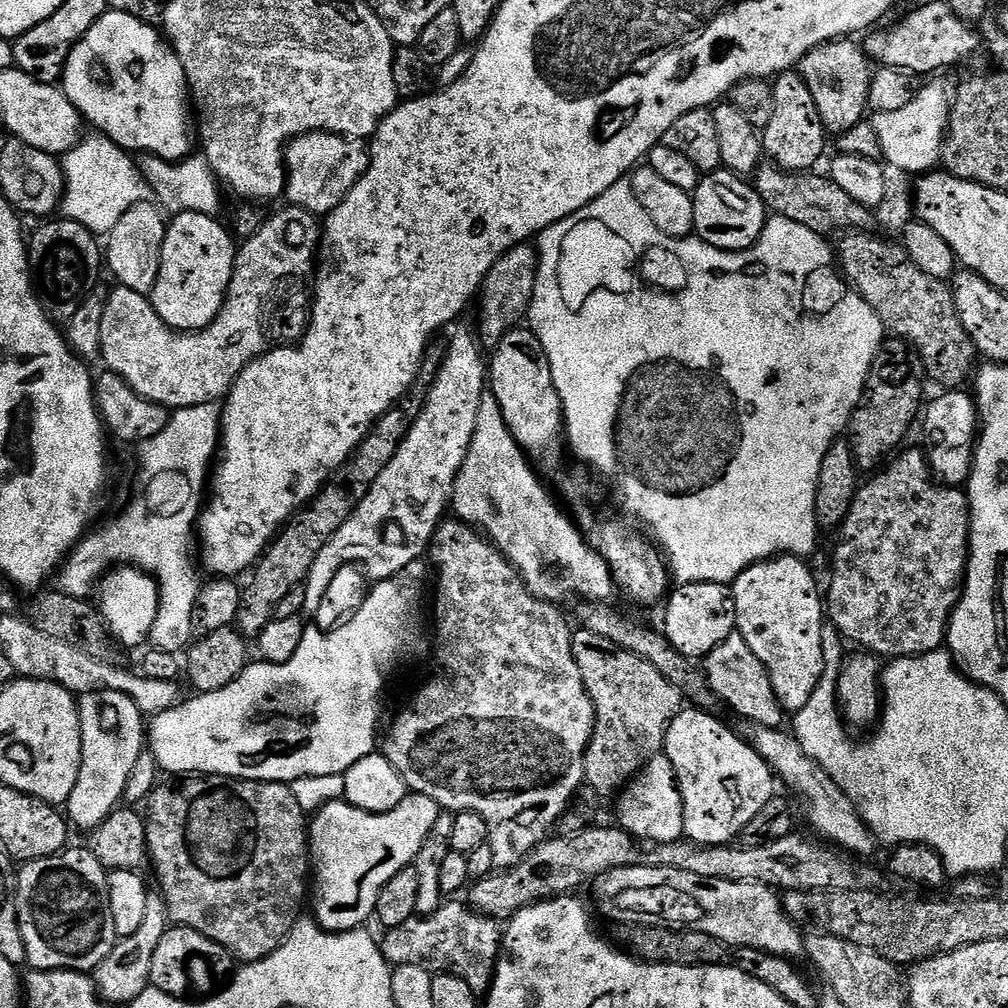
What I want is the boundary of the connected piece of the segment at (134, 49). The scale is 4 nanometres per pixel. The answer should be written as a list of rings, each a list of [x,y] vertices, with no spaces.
[[[109,10],[74,46],[64,67],[62,87],[81,117],[87,123],[89,120],[99,135],[108,137],[128,153],[149,152],[163,160],[175,161],[187,160],[193,155],[194,120],[190,115],[188,79],[175,48],[153,25],[130,14]]]

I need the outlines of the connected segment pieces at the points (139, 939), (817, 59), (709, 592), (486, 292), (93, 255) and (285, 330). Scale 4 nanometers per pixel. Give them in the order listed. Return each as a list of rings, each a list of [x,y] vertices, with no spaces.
[[[149,891],[146,898],[146,919],[136,933],[117,939],[114,950],[102,958],[102,962],[94,970],[96,993],[109,1006],[124,1004],[131,1006],[134,998],[142,994],[150,986],[150,962],[154,962],[154,950],[158,950],[158,942],[162,942],[162,934],[170,927],[166,902],[159,891]]]
[[[841,38],[819,44],[800,59],[798,71],[806,86],[810,86],[814,106],[818,106],[818,118],[822,118],[822,126],[829,137],[841,136],[865,123],[864,112],[869,111],[868,95],[874,68],[855,39]]]
[[[698,582],[673,587],[663,608],[662,631],[670,646],[674,646],[678,654],[697,662],[703,661],[704,657],[736,632],[736,607],[732,589],[726,584]]]
[[[531,243],[519,244],[510,249],[505,256],[498,258],[490,274],[486,274],[484,285],[480,287],[478,293],[478,305],[480,304],[478,340],[485,349],[495,350],[502,342],[505,332],[519,328],[525,323],[534,298],[539,265],[539,251]]]
[[[67,218],[49,219],[27,241],[28,262],[34,273],[36,297],[51,320],[66,322],[74,318],[78,306],[101,283],[102,244],[86,226]]]
[[[284,206],[277,216],[269,220],[267,217],[258,231],[239,245],[236,268],[232,272],[222,310],[214,322],[200,332],[174,331],[158,318],[151,299],[145,293],[113,287],[108,293],[106,314],[102,316],[100,355],[103,367],[118,374],[142,398],[169,410],[223,401],[250,362],[275,348],[295,345],[303,337],[310,323],[310,297],[314,292],[321,235],[321,221],[305,208]]]

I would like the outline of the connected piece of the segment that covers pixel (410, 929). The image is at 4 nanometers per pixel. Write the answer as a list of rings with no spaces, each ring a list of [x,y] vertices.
[[[460,902],[441,903],[432,916],[417,914],[402,922],[402,926],[387,929],[379,946],[389,965],[422,966],[422,970],[433,974],[448,972],[454,978],[462,978],[470,990],[484,994],[492,987],[496,963],[500,960],[500,949],[504,942],[502,924],[477,912],[467,903],[456,903]]]

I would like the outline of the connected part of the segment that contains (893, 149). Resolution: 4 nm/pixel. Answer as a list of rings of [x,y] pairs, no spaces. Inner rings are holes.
[[[928,84],[917,91],[914,102],[894,114],[875,113],[870,123],[878,142],[882,146],[882,157],[900,172],[927,174],[941,163],[944,138],[948,135],[950,92],[940,84]]]

